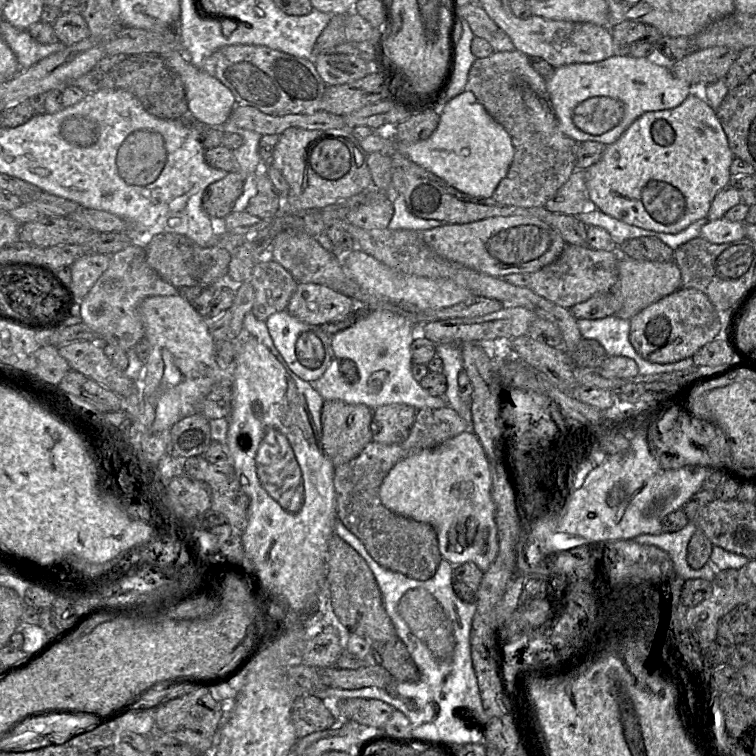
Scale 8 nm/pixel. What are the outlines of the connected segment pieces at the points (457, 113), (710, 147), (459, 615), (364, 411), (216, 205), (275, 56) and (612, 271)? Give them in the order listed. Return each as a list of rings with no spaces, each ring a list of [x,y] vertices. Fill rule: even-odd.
[[[464,91],[438,107],[439,123],[432,135],[422,141],[405,143],[384,139],[372,133],[360,141],[367,153],[389,155],[394,151],[441,178],[456,190],[477,198],[489,198],[506,176],[514,156],[510,135],[497,123],[471,91]]]
[[[692,92],[673,109],[644,113],[614,143],[606,146],[599,161],[585,170],[589,205],[626,224],[676,234],[707,216],[716,194],[733,180],[730,172],[733,159],[716,112],[700,93]]]
[[[338,518],[334,533],[356,550],[369,566],[396,634],[419,668],[421,678],[413,683],[395,681],[386,686],[359,689],[325,687],[319,691],[307,691],[307,694],[312,694],[323,702],[348,698],[381,700],[402,712],[410,720],[412,736],[432,741],[448,749],[468,743],[484,744],[483,729],[487,723],[487,716],[481,701],[470,647],[470,632],[476,604],[465,602],[456,596],[453,590],[452,564],[442,559],[432,578],[419,581],[378,563],[363,543]],[[467,712],[472,714],[476,721],[470,727],[465,727],[465,721],[468,720],[465,716]]]
[[[325,400],[322,407],[322,446],[335,467],[357,457],[373,441],[371,423],[373,409],[363,404]]]
[[[235,169],[207,186],[202,196],[202,207],[214,222],[220,222],[235,210],[235,204],[244,190],[245,179],[246,176]]]
[[[229,45],[216,50],[202,70],[218,79],[234,95],[236,105],[251,106],[271,116],[313,114],[322,109],[325,83],[314,62],[257,45]]]
[[[566,244],[560,256],[553,263],[530,274],[529,289],[558,306],[570,309],[597,293],[608,292],[616,284],[618,259],[618,252]]]

